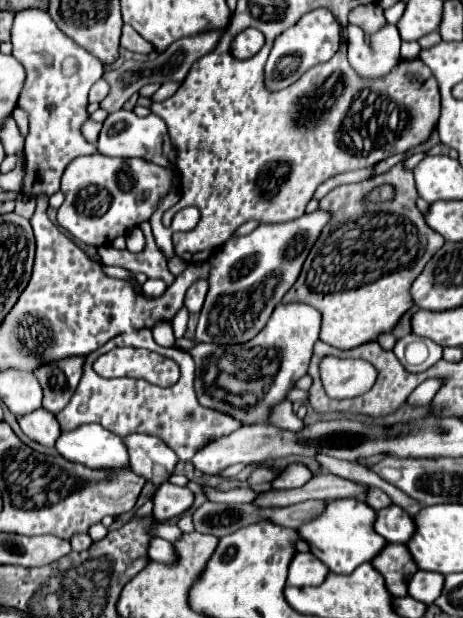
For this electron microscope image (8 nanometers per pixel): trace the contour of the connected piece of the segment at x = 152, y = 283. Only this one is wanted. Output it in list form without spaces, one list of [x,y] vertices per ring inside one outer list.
[[[148,279],[144,285],[142,285],[142,291],[148,295],[148,297],[156,297],[156,295],[162,295],[162,291],[166,289],[168,285],[160,279]]]

